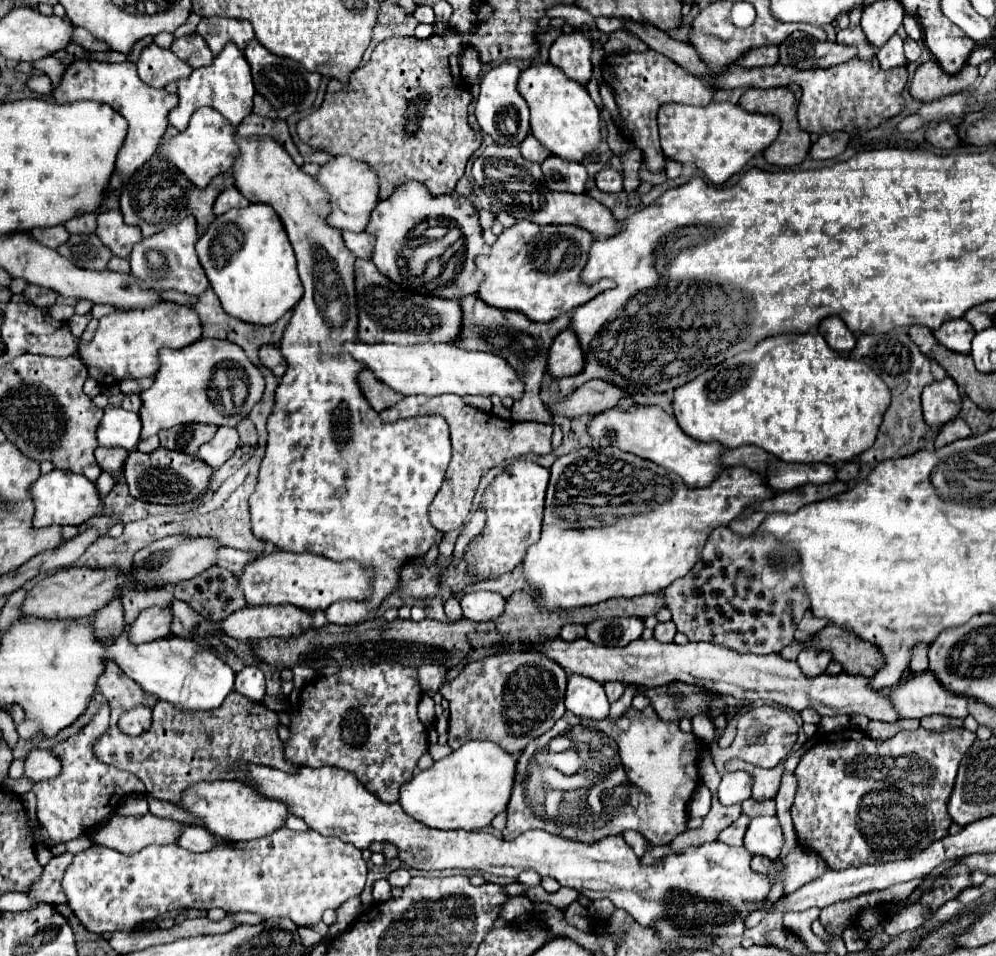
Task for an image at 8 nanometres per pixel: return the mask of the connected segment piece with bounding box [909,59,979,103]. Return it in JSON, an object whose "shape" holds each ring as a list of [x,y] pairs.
{"shape":[[[929,59],[915,71],[913,81],[909,85],[909,93],[913,99],[927,103],[927,101],[969,89],[975,83],[977,75],[979,75],[979,69],[969,63],[957,75],[949,75],[941,69],[941,65],[935,59]]]}

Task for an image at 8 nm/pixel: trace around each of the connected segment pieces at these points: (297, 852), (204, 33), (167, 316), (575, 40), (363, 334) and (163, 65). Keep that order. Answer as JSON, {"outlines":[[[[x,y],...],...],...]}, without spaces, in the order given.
{"outlines":[[[[281,827],[281,831],[273,831],[273,835],[243,843],[217,839],[211,851],[199,855],[195,855],[193,851],[183,851],[183,847],[179,847],[177,843],[149,845],[131,857],[107,847],[93,845],[73,855],[71,867],[67,867],[63,875],[63,893],[77,919],[97,935],[131,931],[135,925],[153,921],[167,911],[189,907],[207,911],[221,907],[227,913],[255,913],[265,921],[289,917],[299,927],[309,927],[321,921],[325,909],[337,909],[349,897],[359,895],[365,887],[365,881],[367,863],[361,857],[361,849],[357,849],[355,845],[341,841],[339,837],[323,837],[313,829],[291,831],[287,827]]],[[[203,17],[197,25],[197,33],[207,41],[213,55],[219,55],[219,51],[229,41],[233,41],[243,51],[245,45],[255,37],[249,21],[229,17]]],[[[159,303],[151,309],[137,311],[115,311],[99,319],[99,327],[91,341],[79,339],[75,355],[85,363],[89,377],[95,379],[101,387],[121,383],[123,379],[141,379],[151,377],[157,367],[157,351],[161,347],[181,349],[201,337],[201,321],[197,313],[185,305],[177,303]]],[[[573,31],[569,35],[561,35],[549,51],[549,61],[557,65],[569,79],[579,85],[587,85],[591,79],[591,51],[593,45],[589,39],[581,35],[581,31]]],[[[355,261],[355,297],[357,297],[357,337],[367,343],[447,343],[459,335],[461,307],[459,299],[439,299],[405,289],[377,271],[373,261]]],[[[151,43],[141,51],[139,61],[135,65],[139,79],[151,87],[165,87],[171,81],[185,79],[193,71],[185,61],[175,57],[169,49],[161,49],[155,43]]]]}

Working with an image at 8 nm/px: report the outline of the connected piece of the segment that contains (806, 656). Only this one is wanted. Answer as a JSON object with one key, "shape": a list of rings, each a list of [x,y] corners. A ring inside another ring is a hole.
{"shape":[[[805,649],[799,653],[797,663],[807,677],[817,677],[819,673],[825,673],[827,665],[831,663],[831,655],[829,653],[817,653],[813,649]]]}

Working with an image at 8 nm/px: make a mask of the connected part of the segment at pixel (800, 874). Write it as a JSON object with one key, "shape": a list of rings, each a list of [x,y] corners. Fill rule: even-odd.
{"shape":[[[795,847],[785,857],[783,865],[785,865],[785,875],[783,875],[785,893],[799,889],[801,885],[821,877],[827,871],[827,863],[823,861],[823,857],[803,847]]]}

